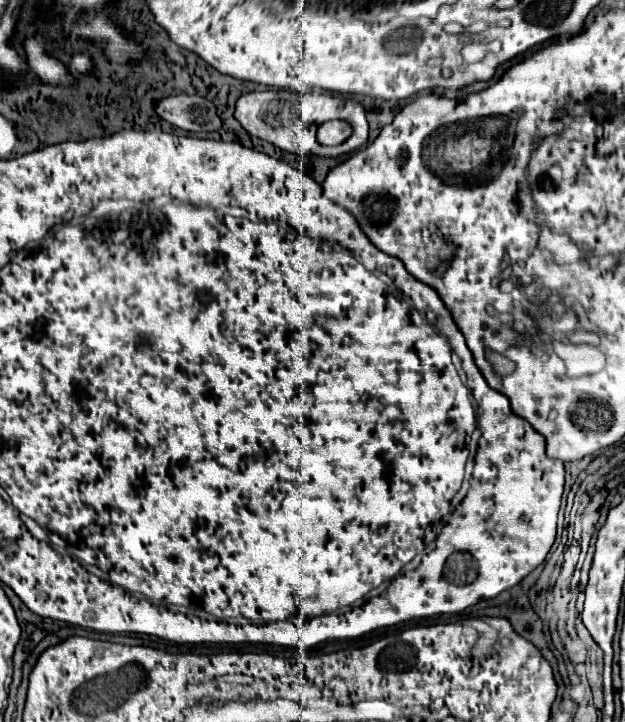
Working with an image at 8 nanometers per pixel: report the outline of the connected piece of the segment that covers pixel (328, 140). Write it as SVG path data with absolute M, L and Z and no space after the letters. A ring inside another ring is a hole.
M330 120L318 128L320 144L342 144L352 134L352 126L342 120Z

